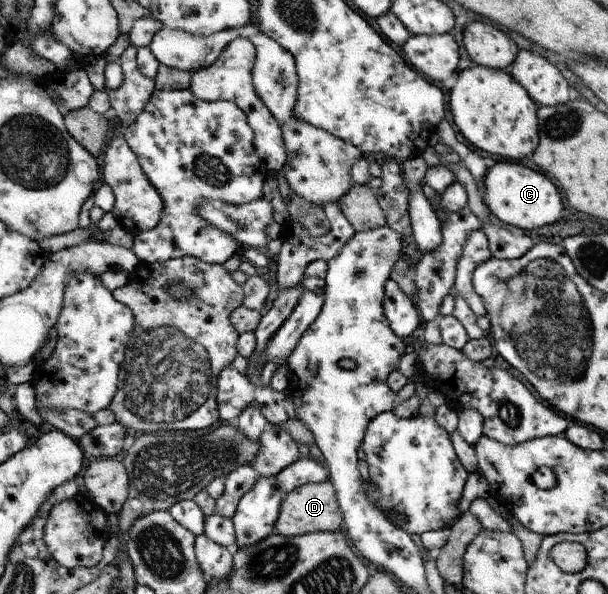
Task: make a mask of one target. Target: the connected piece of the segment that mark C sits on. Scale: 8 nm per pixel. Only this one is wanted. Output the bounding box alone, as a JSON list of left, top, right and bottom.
[483,159,565,232]

